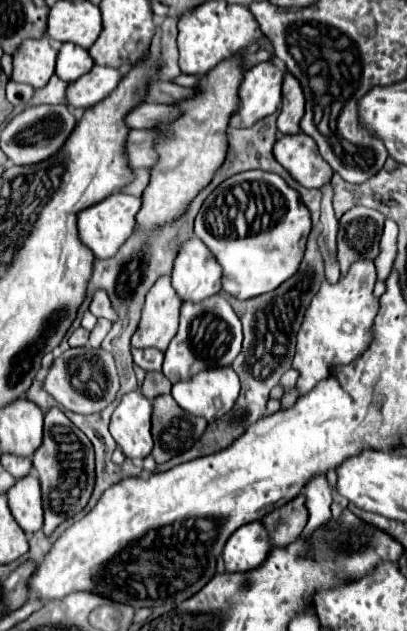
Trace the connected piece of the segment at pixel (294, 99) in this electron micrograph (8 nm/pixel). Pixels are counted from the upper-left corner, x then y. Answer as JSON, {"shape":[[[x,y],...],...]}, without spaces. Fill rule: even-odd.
{"shape":[[[285,74],[283,80],[283,102],[281,112],[277,118],[277,130],[281,134],[299,134],[301,132],[301,118],[305,114],[305,98],[301,92],[301,86],[293,74]]]}

